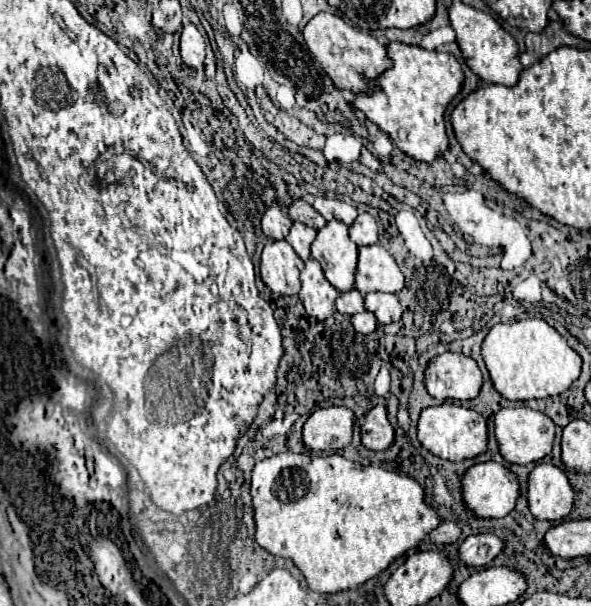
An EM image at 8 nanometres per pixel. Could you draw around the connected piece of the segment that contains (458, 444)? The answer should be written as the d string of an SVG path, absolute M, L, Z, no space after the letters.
M442 403L436 407L422 409L416 429L418 429L420 445L440 459L462 461L462 459L470 459L470 457L476 457L486 451L486 443L488 443L486 419L482 415L478 415L476 411L466 409L462 405Z

